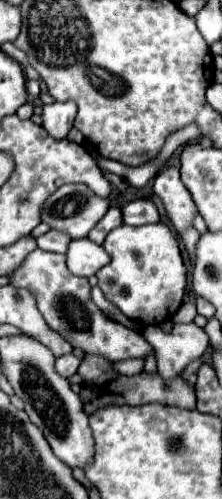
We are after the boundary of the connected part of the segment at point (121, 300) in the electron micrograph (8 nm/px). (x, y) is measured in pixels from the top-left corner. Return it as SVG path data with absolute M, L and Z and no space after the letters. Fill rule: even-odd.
M164 222L146 224L140 228L120 226L106 236L102 246L112 258L110 264L96 272L98 286L104 296L128 318L142 324L160 324L170 320L182 304L186 290L186 268L172 230Z

